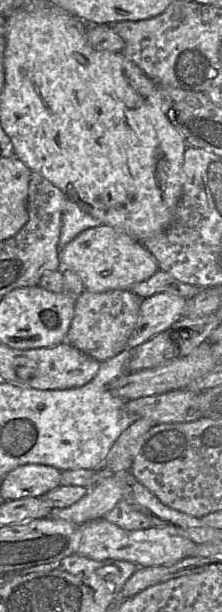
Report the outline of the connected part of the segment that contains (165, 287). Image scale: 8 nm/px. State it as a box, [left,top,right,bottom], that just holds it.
[130,269,202,299]

